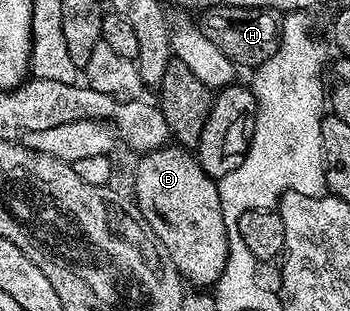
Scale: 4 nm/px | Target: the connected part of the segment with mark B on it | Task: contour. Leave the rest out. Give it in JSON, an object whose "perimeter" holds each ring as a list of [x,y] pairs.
{"perimeter":[[[178,145],[159,147],[155,151],[140,154],[138,159],[139,164],[135,167],[134,204],[138,214],[180,276],[188,284],[196,283],[199,286],[196,288],[210,288],[221,277],[227,260],[227,222],[221,209],[218,182],[209,173],[205,173],[205,169],[201,169],[199,160],[190,150]]]}

